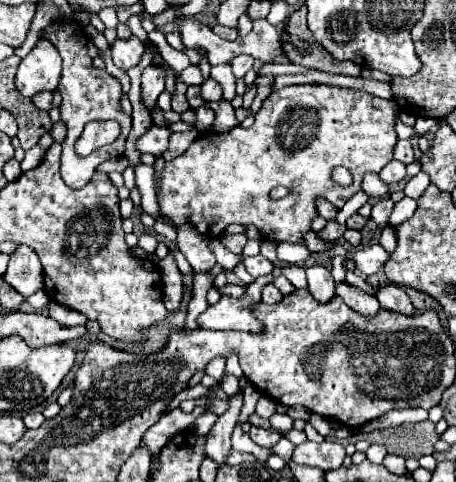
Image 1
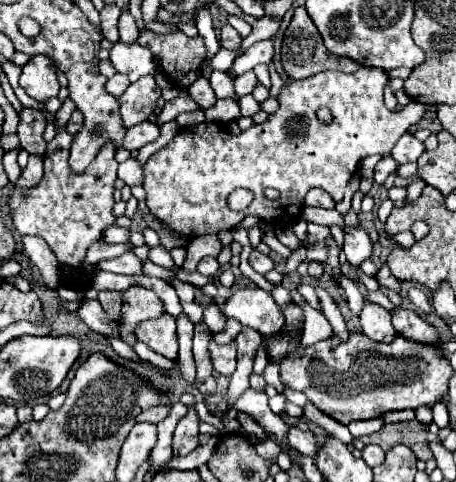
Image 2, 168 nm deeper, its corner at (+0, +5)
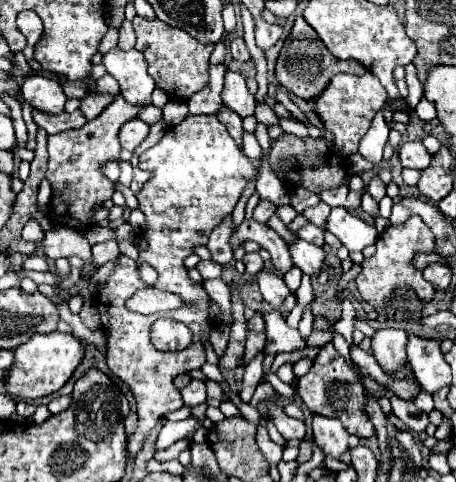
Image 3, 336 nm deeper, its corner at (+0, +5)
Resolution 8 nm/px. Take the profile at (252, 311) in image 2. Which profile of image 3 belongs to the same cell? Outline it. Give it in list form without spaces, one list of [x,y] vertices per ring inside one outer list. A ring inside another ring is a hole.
[[[278,310],[264,312],[264,320],[266,320],[266,336],[268,336],[266,352],[278,354],[278,352],[294,352],[306,348],[306,340],[302,338],[302,334],[290,328]]]

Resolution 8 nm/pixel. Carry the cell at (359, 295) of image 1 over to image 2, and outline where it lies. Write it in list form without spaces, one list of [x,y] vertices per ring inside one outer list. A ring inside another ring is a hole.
[[[368,300],[364,302],[360,312],[360,324],[362,324],[362,332],[378,342],[390,342],[396,334],[390,322],[390,312],[376,302],[368,302]]]

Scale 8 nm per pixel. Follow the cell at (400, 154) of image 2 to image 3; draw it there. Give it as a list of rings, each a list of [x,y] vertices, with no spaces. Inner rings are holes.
[[[406,142],[400,146],[400,162],[404,168],[416,168],[426,170],[432,156],[420,142]]]

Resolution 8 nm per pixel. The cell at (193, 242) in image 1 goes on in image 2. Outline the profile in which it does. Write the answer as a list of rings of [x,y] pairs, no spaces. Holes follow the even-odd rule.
[[[206,256],[206,258],[200,260],[200,264],[198,264],[198,272],[200,272],[202,276],[208,276],[208,278],[214,278],[214,276],[218,274],[218,270],[220,270],[220,266],[218,266],[216,260],[212,260],[212,256]]]

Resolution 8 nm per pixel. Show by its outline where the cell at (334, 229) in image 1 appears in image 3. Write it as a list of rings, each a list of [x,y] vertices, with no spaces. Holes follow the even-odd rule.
[[[306,224],[306,226],[300,228],[296,234],[298,234],[300,238],[316,244],[316,246],[322,246],[322,244],[324,244],[324,232],[322,232],[322,228],[316,228],[314,224]]]

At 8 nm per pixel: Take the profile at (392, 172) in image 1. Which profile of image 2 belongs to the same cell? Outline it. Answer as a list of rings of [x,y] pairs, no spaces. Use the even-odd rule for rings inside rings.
[[[388,156],[388,158],[382,158],[382,160],[376,164],[374,182],[376,182],[376,184],[384,184],[384,180],[386,180],[390,174],[394,174],[394,172],[398,170],[398,166],[400,166],[400,164],[396,164],[390,156]]]

